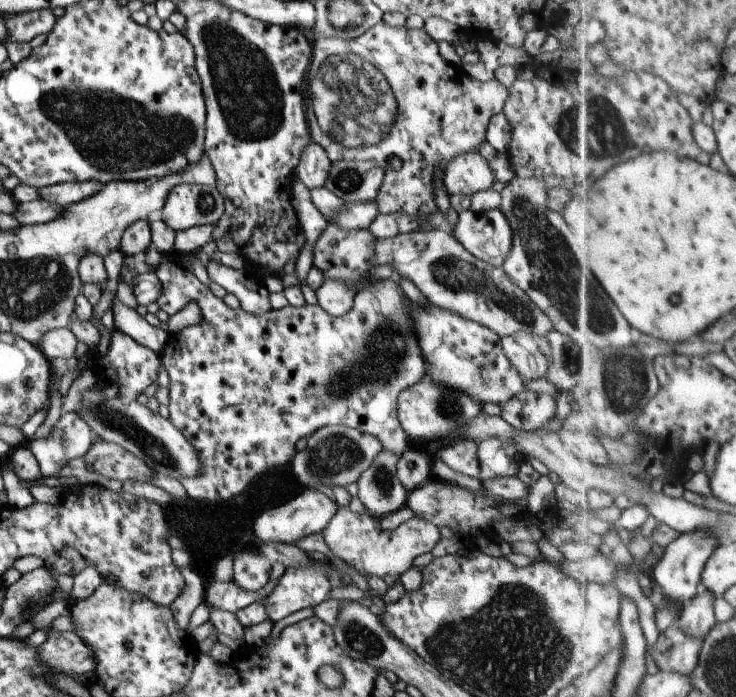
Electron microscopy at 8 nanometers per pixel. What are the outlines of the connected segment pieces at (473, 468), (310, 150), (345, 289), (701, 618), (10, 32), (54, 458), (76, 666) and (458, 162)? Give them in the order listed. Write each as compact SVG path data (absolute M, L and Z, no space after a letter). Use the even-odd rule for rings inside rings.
M460 440L456 444L448 444L442 447L438 455L454 472L479 478L480 462L478 460L477 442Z
M311 141L304 148L295 168L295 174L306 188L322 188L328 180L331 162L320 144Z
M323 280L323 284L315 291L317 303L330 316L344 316L350 312L356 288L344 284L342 280Z
M703 587L696 598L685 603L677 625L686 634L706 640L720 623L716 618L716 597L715 592Z
M50 9L32 10L22 14L6 14L3 17L7 30L4 44L7 42L29 43L38 34L52 32L57 17Z
M76 412L63 413L48 438L28 439L26 446L38 460L41 475L58 477L58 472L74 458L80 458L92 446L90 426Z
M51 629L46 642L37 648L48 668L58 670L58 673L86 674L96 670L96 658L92 650L75 632Z
M468 152L450 160L444 170L444 186L450 195L471 196L492 189L496 176L480 153Z

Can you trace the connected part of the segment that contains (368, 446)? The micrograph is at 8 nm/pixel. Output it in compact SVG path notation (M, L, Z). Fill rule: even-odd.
M344 425L326 426L307 437L306 448L298 450L292 459L292 468L300 484L308 490L318 488L318 485L347 488L372 466L372 461L376 460L382 449L375 436Z

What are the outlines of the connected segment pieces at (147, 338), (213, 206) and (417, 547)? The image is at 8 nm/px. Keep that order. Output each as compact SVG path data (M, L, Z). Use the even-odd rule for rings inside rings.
M114 296L110 310L113 312L115 329L123 331L138 344L160 354L166 344L166 331L152 326L146 317L138 314L136 308L124 305L117 296Z
M179 184L166 196L161 220L173 231L198 225L212 225L224 214L224 199L210 185Z
M338 506L336 514L322 530L322 536L332 556L344 560L360 576L400 577L410 569L418 556L431 552L440 540L439 528L422 517L413 517L401 523L395 530L382 530L379 518L368 513L359 514L349 507Z

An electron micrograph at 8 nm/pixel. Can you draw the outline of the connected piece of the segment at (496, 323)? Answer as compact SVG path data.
M431 228L430 231L412 231L376 239L374 252L378 267L392 264L394 272L414 282L430 304L488 326L500 338L529 332L546 339L548 332L555 331L550 317L506 276L503 267L496 268L472 256L448 229Z

